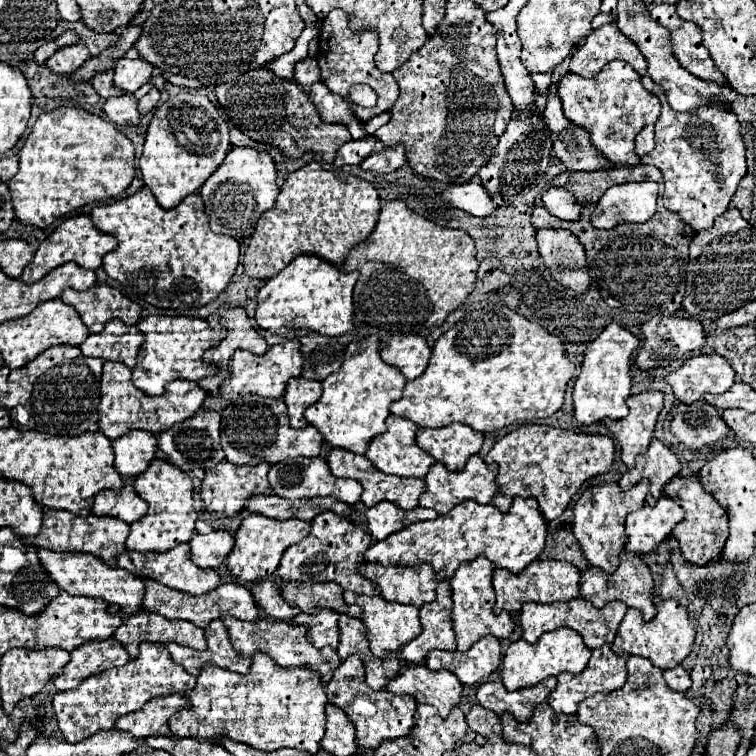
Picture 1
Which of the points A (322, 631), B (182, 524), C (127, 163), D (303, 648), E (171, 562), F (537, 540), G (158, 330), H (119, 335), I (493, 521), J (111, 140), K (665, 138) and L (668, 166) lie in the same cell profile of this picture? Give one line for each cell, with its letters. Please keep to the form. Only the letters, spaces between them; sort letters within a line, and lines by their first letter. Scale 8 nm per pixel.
A
B
C J
D
E
F I
G
H
K L

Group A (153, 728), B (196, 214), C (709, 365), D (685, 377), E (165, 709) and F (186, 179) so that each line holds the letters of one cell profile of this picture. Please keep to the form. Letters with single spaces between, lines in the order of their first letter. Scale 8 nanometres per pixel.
A E
B
C D
F

